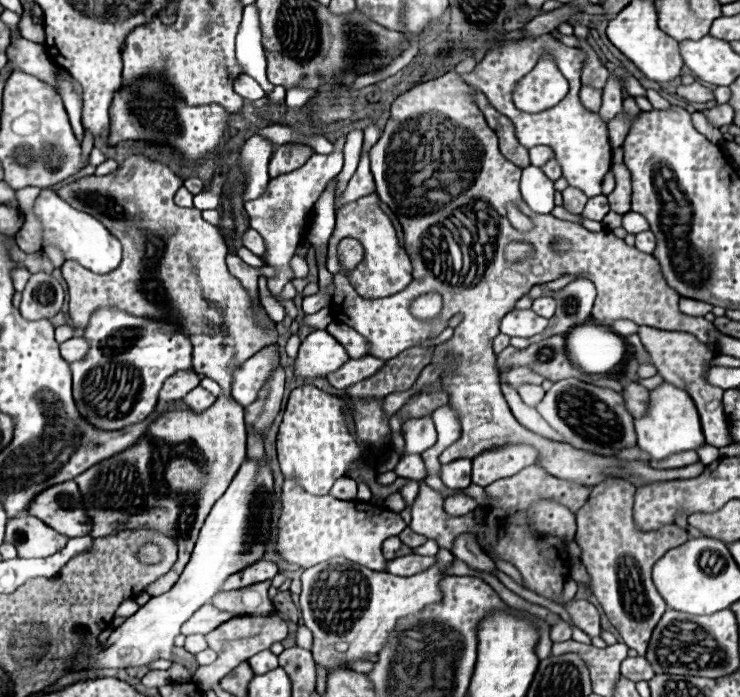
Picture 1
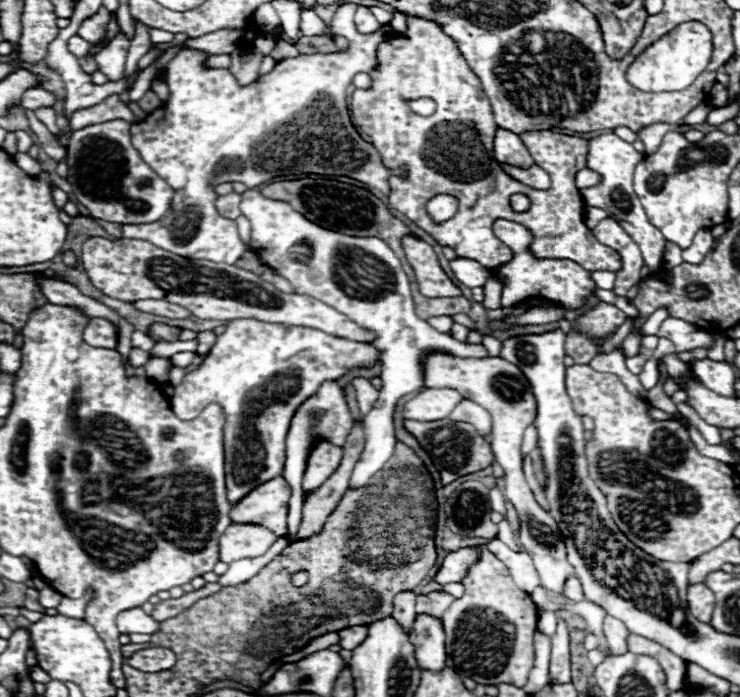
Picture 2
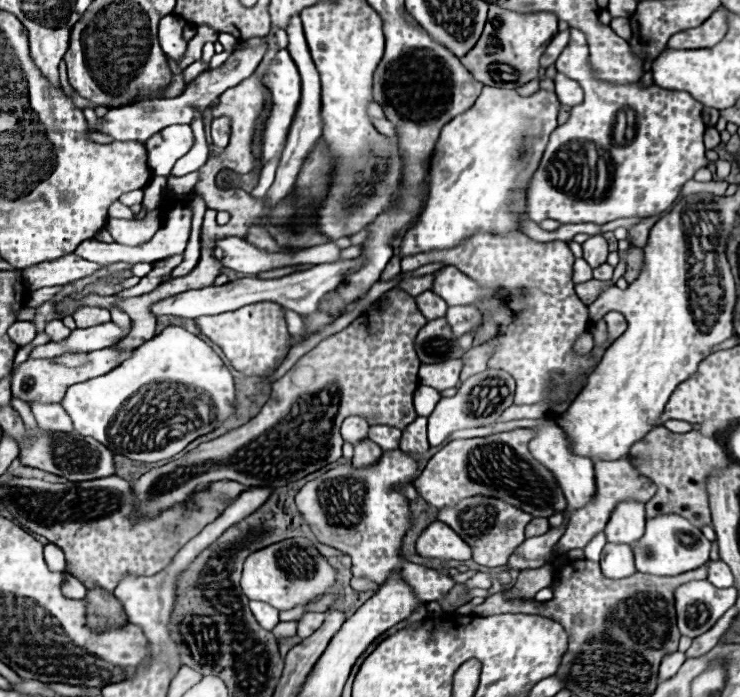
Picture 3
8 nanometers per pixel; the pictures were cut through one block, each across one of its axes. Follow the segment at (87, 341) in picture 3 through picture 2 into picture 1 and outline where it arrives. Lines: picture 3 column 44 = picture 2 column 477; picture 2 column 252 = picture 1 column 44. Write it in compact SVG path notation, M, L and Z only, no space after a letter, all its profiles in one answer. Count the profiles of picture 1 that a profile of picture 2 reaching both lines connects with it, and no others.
M42 190L40 196L34 202L34 216L42 222L42 246L56 246L62 250L66 260L76 260L80 266L96 272L96 274L108 274L110 270L116 270L120 266L120 252L122 246L118 238L114 238L102 222L98 222L94 216L74 210L68 202L58 198L52 190Z

